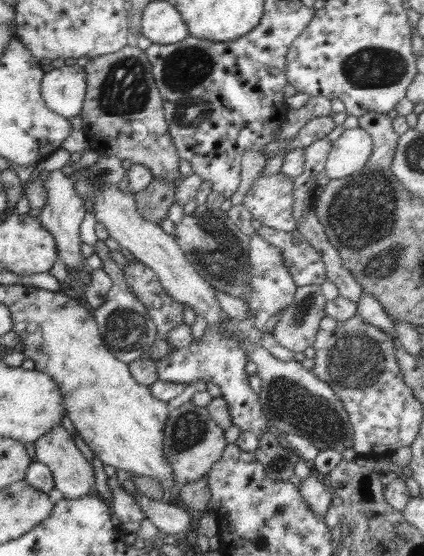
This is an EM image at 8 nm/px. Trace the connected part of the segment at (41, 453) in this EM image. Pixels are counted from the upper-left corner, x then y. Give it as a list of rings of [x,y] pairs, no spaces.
[[[63,426],[52,427],[48,433],[44,433],[34,441],[35,457],[33,462],[44,463],[52,473],[54,479],[54,489],[61,491],[65,498],[78,498],[91,493],[95,487],[95,472],[93,465],[88,462],[73,440],[73,435],[69,434]]]

